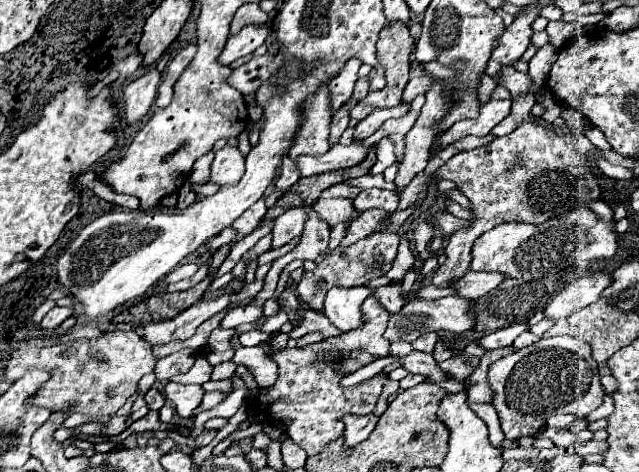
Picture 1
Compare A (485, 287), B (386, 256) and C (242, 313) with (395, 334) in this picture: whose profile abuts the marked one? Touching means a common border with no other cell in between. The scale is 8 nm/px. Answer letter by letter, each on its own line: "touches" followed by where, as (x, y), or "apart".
A: touches (464, 297)
B: apart
C: apart

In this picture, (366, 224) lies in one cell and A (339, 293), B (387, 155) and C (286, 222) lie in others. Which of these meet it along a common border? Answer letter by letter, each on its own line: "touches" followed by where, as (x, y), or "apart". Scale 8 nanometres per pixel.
A: apart
B: apart
C: apart

